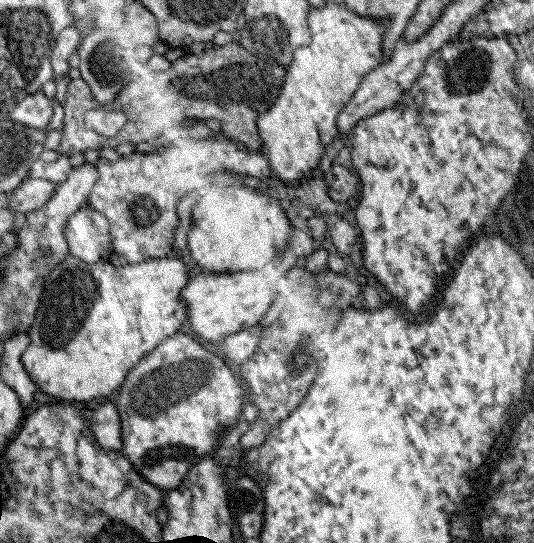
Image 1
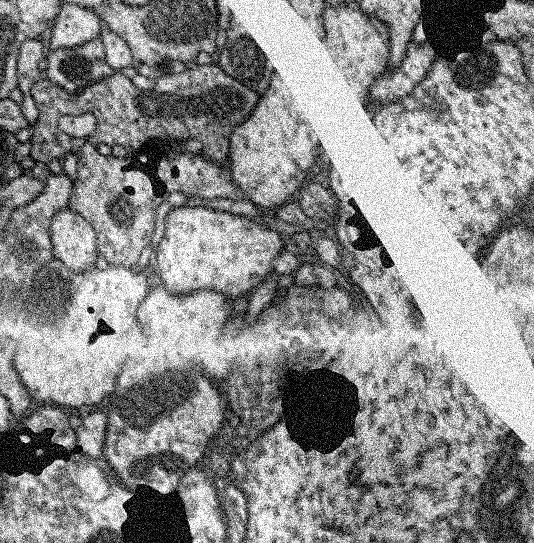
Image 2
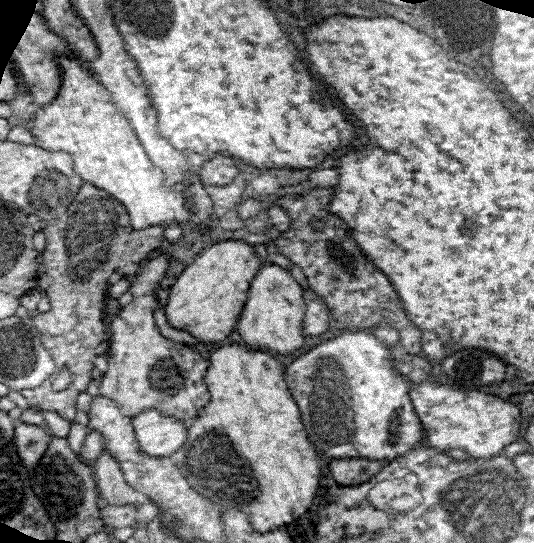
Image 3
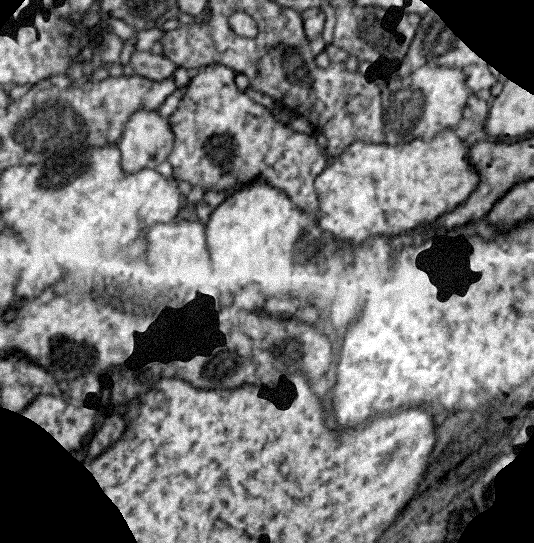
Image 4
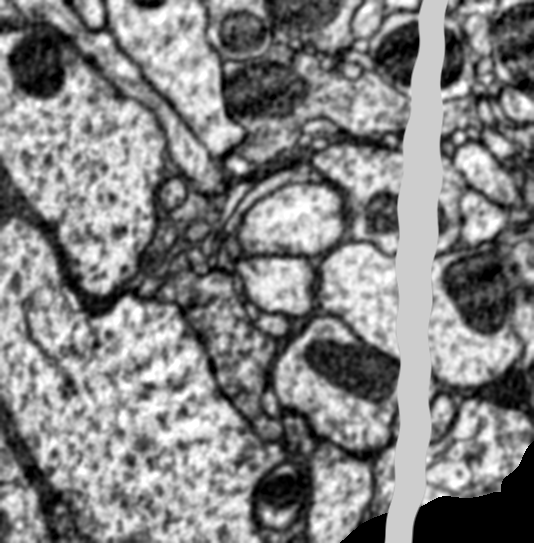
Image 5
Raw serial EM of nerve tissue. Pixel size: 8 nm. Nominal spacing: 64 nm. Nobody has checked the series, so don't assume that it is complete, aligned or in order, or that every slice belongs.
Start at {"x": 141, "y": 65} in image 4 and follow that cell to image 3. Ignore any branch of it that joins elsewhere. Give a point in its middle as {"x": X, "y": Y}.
{"x": 111, "y": 478}

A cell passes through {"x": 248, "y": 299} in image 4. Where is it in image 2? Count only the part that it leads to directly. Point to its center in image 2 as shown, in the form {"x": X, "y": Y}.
{"x": 261, "y": 297}

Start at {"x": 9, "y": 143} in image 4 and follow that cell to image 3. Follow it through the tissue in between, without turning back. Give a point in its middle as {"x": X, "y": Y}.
{"x": 190, "y": 515}

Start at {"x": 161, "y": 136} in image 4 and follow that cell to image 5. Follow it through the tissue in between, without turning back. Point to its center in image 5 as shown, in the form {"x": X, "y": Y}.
{"x": 482, "y": 221}

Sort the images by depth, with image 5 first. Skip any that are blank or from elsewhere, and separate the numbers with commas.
5, 3, 1, 2, 4

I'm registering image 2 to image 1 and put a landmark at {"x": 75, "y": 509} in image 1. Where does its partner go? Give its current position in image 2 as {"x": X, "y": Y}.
{"x": 62, "y": 516}

